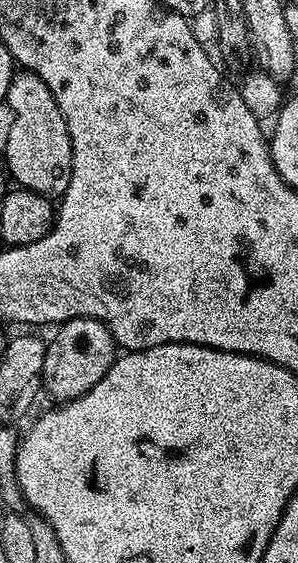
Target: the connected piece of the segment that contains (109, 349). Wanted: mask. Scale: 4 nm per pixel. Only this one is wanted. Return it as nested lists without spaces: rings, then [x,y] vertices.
[[[80,318],[67,320],[57,329],[54,337],[49,338],[44,354],[41,387],[45,395],[48,394],[54,402],[79,400],[114,364],[116,359],[116,345],[112,334],[99,320]]]

